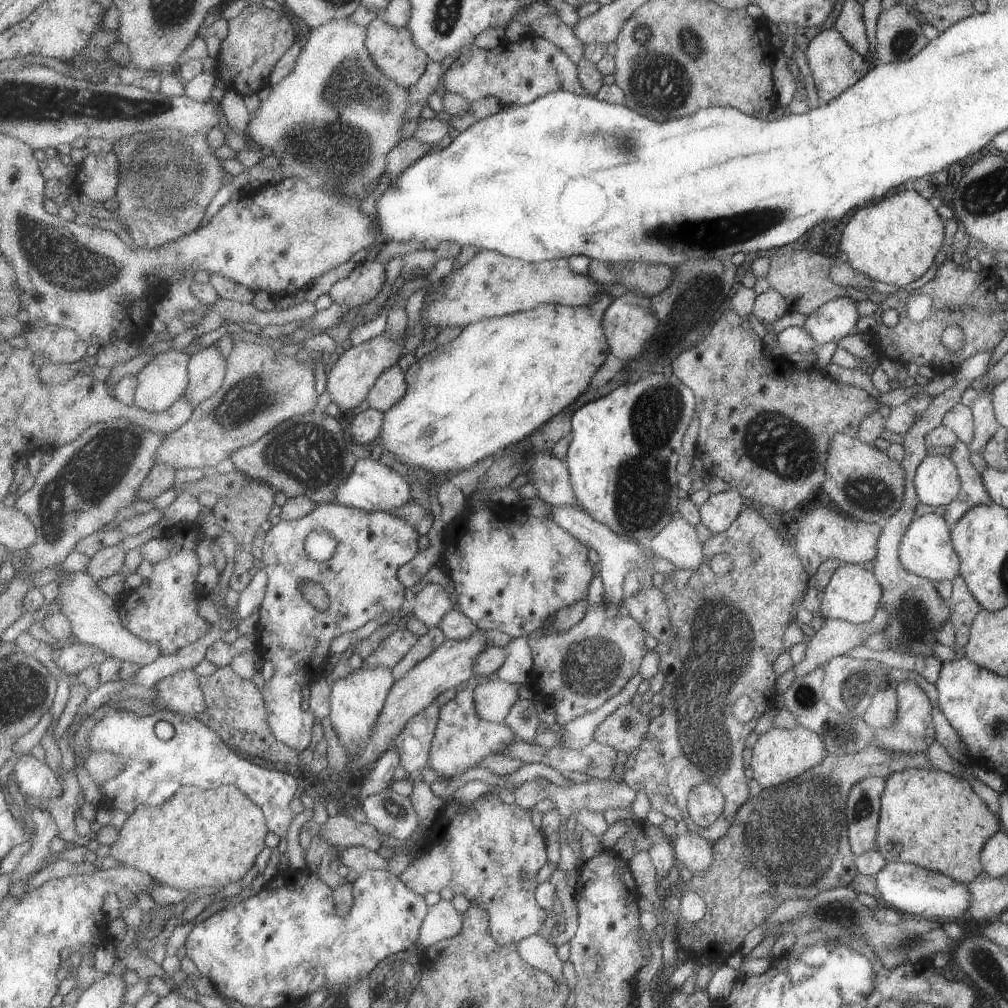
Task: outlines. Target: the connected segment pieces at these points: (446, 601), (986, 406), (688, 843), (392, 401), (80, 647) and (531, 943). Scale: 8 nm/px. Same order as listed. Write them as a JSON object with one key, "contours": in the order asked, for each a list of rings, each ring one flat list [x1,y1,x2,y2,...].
{"contours":[[[428,583,415,594,411,614,429,629,437,627,444,616,453,610,453,602,444,586]],[[991,388,982,389,982,395,971,403,970,411,974,424,974,433,967,448,970,452,981,452,985,443,1000,427,994,417]],[[689,831,679,836,673,836,671,838,673,854,676,860,676,866,678,868,685,867,692,873,699,871,706,871,712,863,712,843,695,833]],[[395,363,388,371,381,373,380,379,377,380,367,398,369,406,381,412,388,411,404,400,407,391,406,372,403,372,399,364]],[[75,642,73,645,52,651,53,661,61,668,63,673,69,675,79,674,85,668,89,669,101,666,111,656,101,647,89,643]],[[550,932,537,933,536,935,531,935,523,939,519,942,517,950,525,962,549,973,560,983,564,980,563,962,561,962,561,958,557,956,556,946,547,942,549,933]]]}

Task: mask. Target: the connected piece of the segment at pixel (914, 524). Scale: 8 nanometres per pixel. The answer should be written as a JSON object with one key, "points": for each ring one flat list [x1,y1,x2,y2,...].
{"points":[[935,512,914,517,899,540,897,553,899,562,909,572,926,578,934,584,940,580,952,581,959,575,960,558,953,550,947,526,946,520]]}

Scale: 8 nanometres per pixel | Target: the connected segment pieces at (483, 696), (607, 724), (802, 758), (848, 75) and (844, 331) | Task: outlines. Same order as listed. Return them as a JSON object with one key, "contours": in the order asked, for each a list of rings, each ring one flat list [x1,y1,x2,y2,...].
{"contours":[[[497,678,475,687,476,707,480,715,492,723,505,723,512,706,521,699,520,685]],[[631,703,618,706,597,725,593,740,607,745,616,752,631,752,637,749,647,732,649,718,641,714]],[[797,726,791,730,771,727,764,734,760,734,754,743,749,768,755,782,762,789,766,789,790,781,803,771,818,765,826,753,819,736,805,727]],[[833,28,822,30,811,39,804,55,820,104,828,103,839,96,845,88,855,84,870,68,863,62,862,56,857,54]],[[850,297,832,298,806,316,802,327,816,340,817,346,836,343,856,332,855,324,860,316,853,302]]]}

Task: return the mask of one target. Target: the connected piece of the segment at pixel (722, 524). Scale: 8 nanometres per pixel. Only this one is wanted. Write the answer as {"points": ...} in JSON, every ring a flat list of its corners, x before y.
{"points":[[733,488,722,493,711,493,698,506,700,522,710,530,711,534,723,532,729,528,738,512,744,508,745,501,738,490]]}

